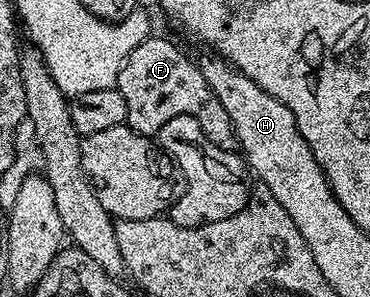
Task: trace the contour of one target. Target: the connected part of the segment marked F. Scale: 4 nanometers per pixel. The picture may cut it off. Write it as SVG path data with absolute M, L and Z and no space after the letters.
M148 35L123 65L117 88L125 99L127 108L127 126L143 137L154 138L177 115L189 115L201 123L201 131L213 143L213 147L221 147L221 151L236 152L239 140L233 127L233 119L229 119L225 107L217 100L217 95L205 83L205 75L201 75L198 64L190 61L177 46L163 37Z

